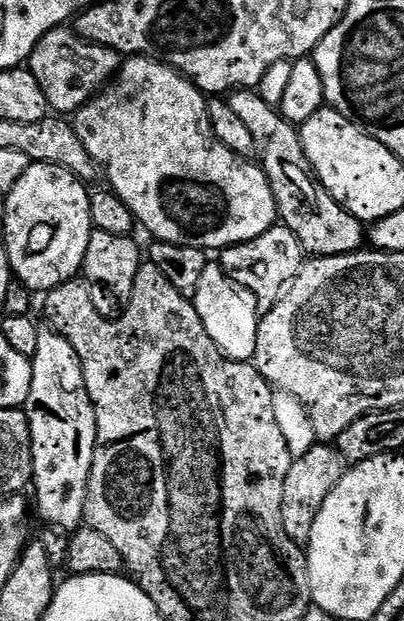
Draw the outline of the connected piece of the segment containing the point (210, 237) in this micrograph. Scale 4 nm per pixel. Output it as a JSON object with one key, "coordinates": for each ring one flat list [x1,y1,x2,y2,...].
{"coordinates":[[128,56,126,60,119,66,119,72,95,94,91,100,86,101,73,115,73,124,77,135,81,139,81,143,85,143,85,151,89,151,89,155,95,160,96,166,107,176,106,184,112,193,116,193,125,203,125,207,129,207,129,211,133,211,136,222,140,226,144,225,152,234,154,240,164,241,165,243,177,243,178,245,188,245,189,247,197,247,204,251,222,251,231,245,240,245,246,241,257,239,261,235,265,235,265,231,269,231,277,223,279,212,275,206,273,199,273,191,269,187,269,179,264,175,262,168,254,160,239,157,232,149,225,147,225,143,221,143,221,139,217,139,217,135,211,126,209,119,209,111,207,110,208,98,191,84,191,80,183,74,178,73,172,65,167,65,163,61,155,61,151,57]]}

